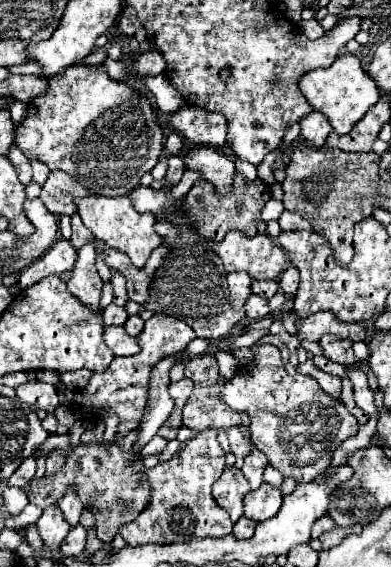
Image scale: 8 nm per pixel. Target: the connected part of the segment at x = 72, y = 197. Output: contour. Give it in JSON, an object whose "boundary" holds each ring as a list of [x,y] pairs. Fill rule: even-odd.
{"boundary":[[[52,171],[46,185],[42,187],[40,201],[52,215],[60,217],[60,215],[74,215],[76,211],[74,201],[91,194],[75,179],[70,179],[70,175],[66,175],[64,171]]]}

